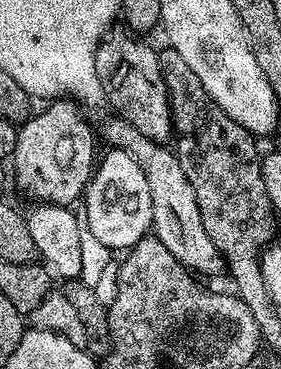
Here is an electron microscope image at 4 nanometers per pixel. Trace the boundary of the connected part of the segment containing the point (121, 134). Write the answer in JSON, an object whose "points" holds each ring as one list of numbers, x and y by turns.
{"points":[[110,116,110,119,103,124,102,130,100,126,100,138,101,141,103,138,107,142,107,147,123,150,127,156,135,158,142,171,146,173,148,188,152,192,153,237,158,238,160,244,164,244,164,248,168,248,168,252,172,252,172,256,176,256,176,260,189,271,199,270,202,274,218,274,221,271,223,273,222,255,218,253,216,244,212,244,212,236,208,236,208,232,204,230,204,220,200,218,200,204,196,204,196,192,192,192,192,184,188,184,188,176,184,176,184,168,180,168,177,153,169,145,148,140,143,134,136,132,136,128,128,124,128,120,117,116]]}

